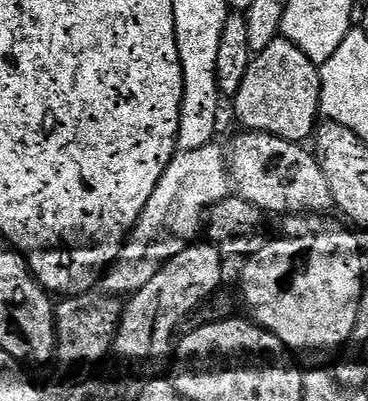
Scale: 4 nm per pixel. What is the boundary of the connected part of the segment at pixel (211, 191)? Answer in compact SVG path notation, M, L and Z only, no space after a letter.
M213 141L202 145L202 149L190 149L172 156L154 193L150 193L150 201L146 201L146 209L142 209L138 221L132 226L119 257L102 276L102 287L107 294L132 296L154 278L158 269L178 257L182 249L197 242L199 235L196 234L199 231L201 234L208 210L225 199L234 187L225 148L220 148L218 144Z

